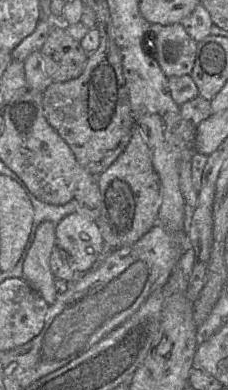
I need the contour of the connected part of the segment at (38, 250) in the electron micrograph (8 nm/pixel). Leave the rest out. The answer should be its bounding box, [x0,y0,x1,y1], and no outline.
[23,221,58,305]

